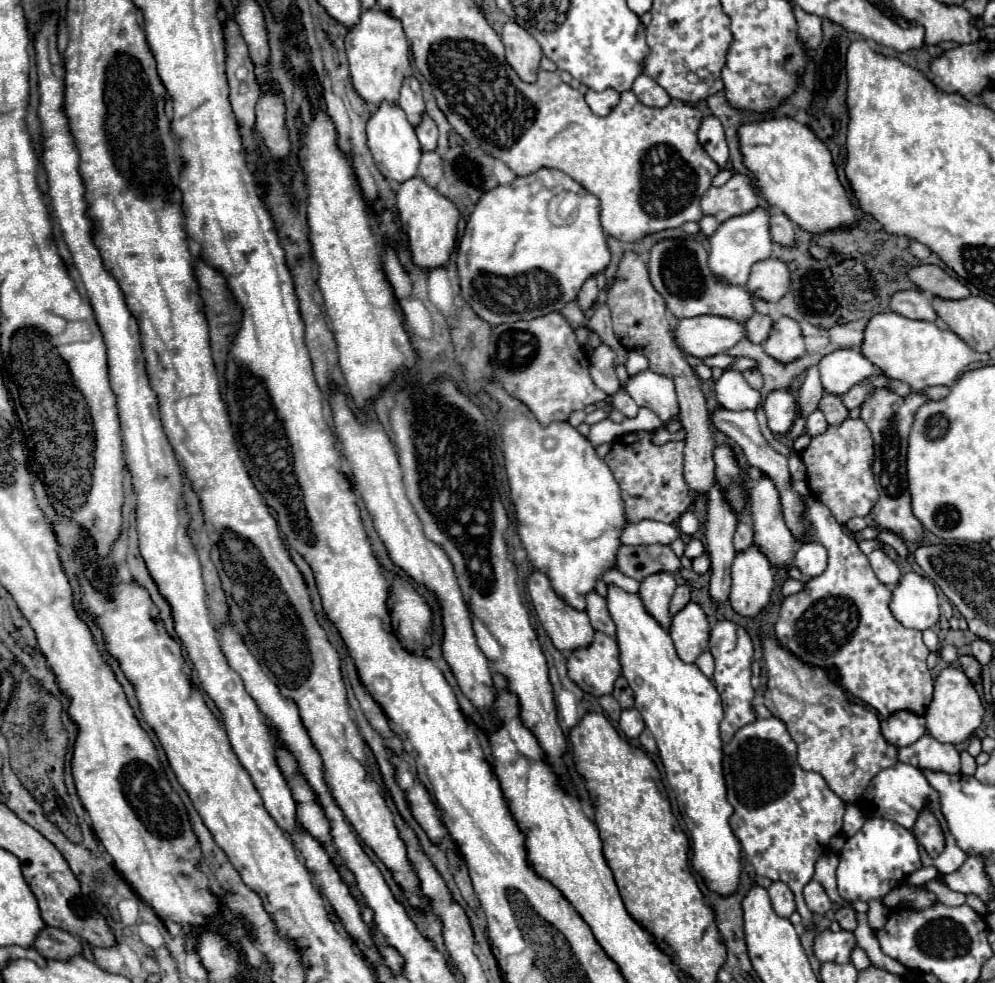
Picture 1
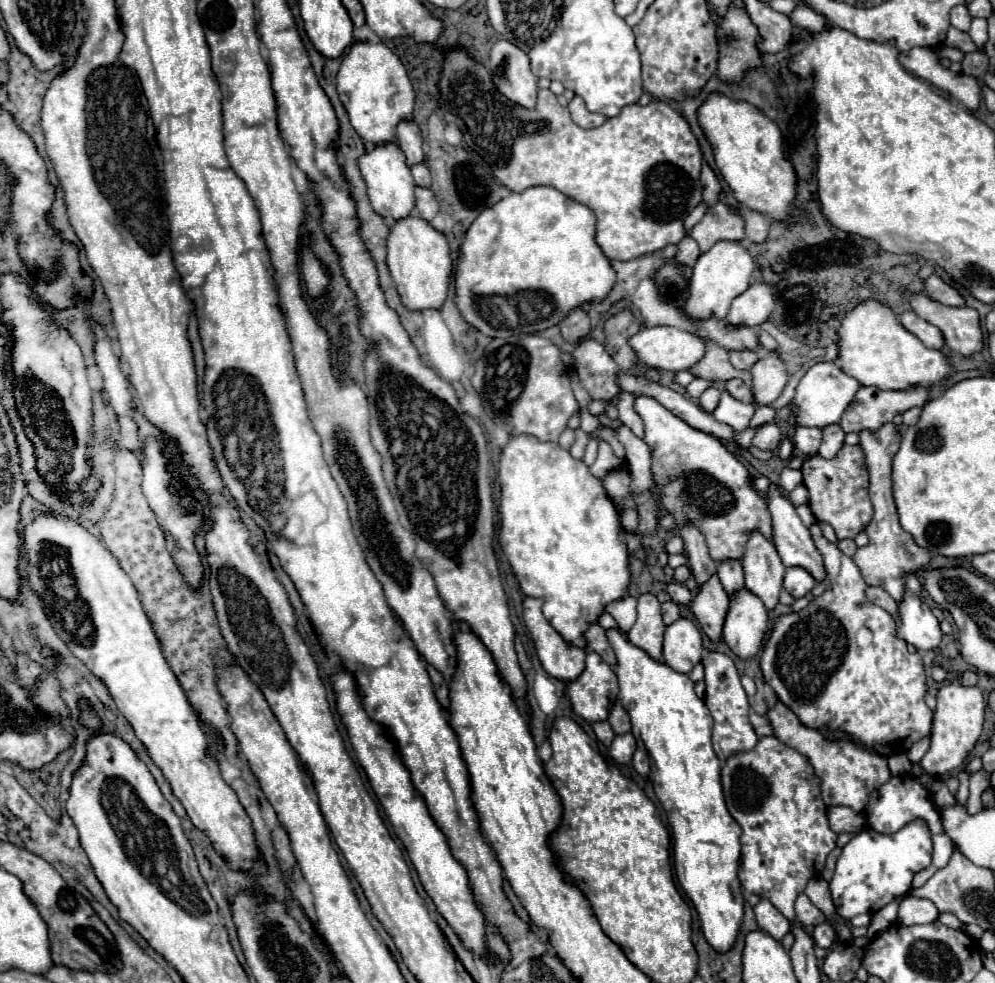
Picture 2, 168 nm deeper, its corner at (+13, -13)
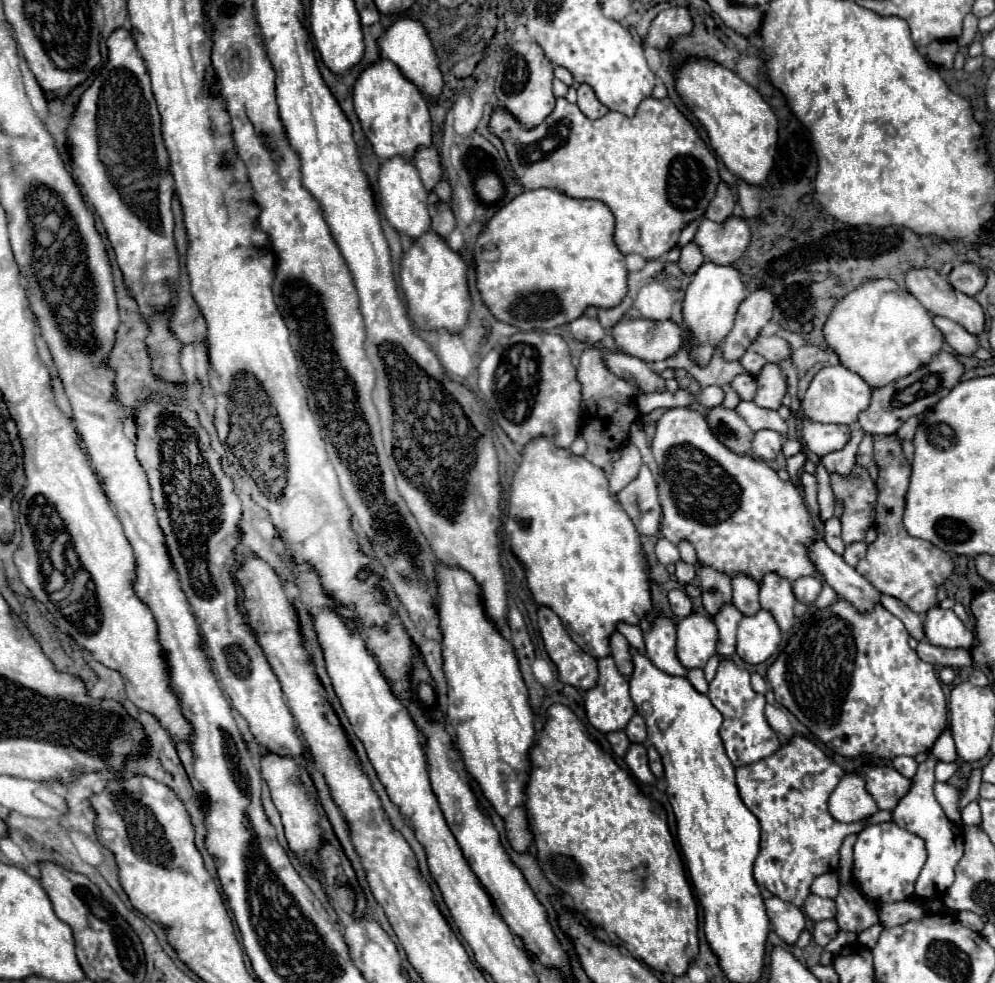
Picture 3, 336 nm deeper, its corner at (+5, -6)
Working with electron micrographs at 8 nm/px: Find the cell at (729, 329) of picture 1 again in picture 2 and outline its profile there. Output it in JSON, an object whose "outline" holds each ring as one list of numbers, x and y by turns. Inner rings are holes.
{"outline":[[669,326,641,328,629,338,629,346,645,366,669,372,691,368,705,352,701,338]]}

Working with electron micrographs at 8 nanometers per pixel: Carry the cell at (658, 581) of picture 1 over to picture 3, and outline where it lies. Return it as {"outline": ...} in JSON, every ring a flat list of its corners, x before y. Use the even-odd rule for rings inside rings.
{"outline":[[657,615,643,639,647,657,655,667,669,675,687,675,687,669,675,655,675,623,669,617]]}

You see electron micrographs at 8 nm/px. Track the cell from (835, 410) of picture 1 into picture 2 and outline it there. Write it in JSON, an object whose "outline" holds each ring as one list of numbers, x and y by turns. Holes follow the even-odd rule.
{"outline":[[831,424,831,428,823,428,823,444,819,448,821,458,835,458,837,452,845,444,845,432,841,430,839,424]]}

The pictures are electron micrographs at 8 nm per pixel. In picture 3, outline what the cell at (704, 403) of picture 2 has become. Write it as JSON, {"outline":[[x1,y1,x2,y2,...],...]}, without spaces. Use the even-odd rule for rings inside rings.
{"outline":[[723,385,721,389,723,389,723,393,725,393,725,399,723,399,721,405,723,405,725,409,735,409,737,403,739,403,739,395,735,393,735,389,731,389,731,385]]}

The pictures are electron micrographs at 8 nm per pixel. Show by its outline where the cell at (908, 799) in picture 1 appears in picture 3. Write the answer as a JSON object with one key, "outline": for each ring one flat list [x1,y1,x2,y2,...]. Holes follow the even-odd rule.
{"outline":[[929,755,929,759,919,765,915,777,911,779,909,791,897,801,895,809,891,811,893,821,899,827,919,835,925,841,925,845,927,845,927,861,925,861,925,865,921,869,917,885,915,885,915,895,919,899,925,899,925,901,941,899,945,895,945,891,953,883,953,869,955,869,957,861,963,855,963,831,961,831,961,827,957,827,953,821,947,819,947,815,943,813,941,805,937,803,937,799,933,795,935,761,937,759,933,755]]}

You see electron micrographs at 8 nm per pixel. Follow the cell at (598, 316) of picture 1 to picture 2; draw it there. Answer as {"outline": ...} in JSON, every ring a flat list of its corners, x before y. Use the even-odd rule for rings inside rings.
{"outline":[[585,338,575,346,575,352,571,356,575,360,579,380,593,400,611,400,619,394,619,366,605,352,605,346,591,338]]}

